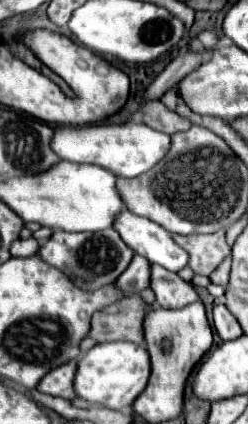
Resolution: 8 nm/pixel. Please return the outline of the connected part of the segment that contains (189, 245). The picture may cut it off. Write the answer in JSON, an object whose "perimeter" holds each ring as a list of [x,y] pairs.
{"perimeter":[[[217,231],[213,235],[187,235],[187,237],[173,235],[173,237],[191,255],[189,267],[197,275],[211,275],[223,261],[223,257],[229,253],[229,247],[225,243],[225,231]]]}

